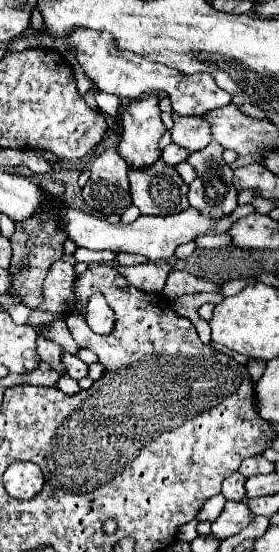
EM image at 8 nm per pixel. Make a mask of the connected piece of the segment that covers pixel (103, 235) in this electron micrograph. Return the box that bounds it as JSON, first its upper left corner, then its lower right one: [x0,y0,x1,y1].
[57,203,253,261]

